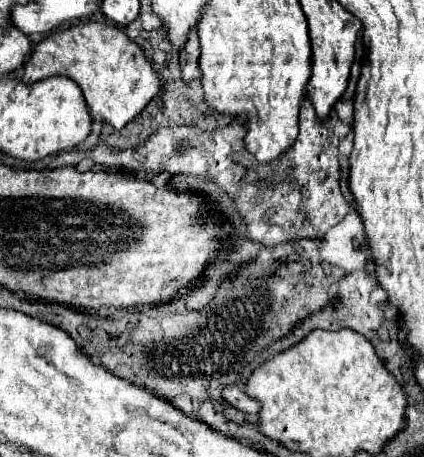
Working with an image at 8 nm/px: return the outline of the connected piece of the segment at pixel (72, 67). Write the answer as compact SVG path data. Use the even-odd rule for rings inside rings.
M92 19L70 25L68 29L56 29L54 33L44 37L38 45L34 45L28 61L24 63L22 81L36 83L44 77L52 77L52 75L66 75L72 81L76 81L76 85L84 93L90 115L94 119L108 121L114 129L122 129L122 125L126 125L126 121L132 121L132 117L136 117L160 89L160 79L158 79L156 71L152 69L150 61L146 59L144 51L136 43L132 43L124 31L116 29L116 25L106 23L106 21L92 21Z

